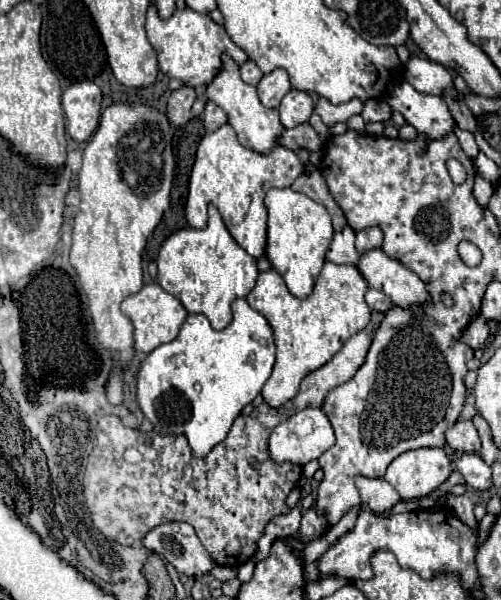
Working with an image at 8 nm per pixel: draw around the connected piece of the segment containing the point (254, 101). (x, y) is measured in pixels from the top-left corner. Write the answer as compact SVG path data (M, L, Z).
M222 57L224 61L224 67L222 71L214 77L214 81L208 85L208 99L214 101L216 105L220 105L226 115L228 115L228 123L234 127L236 135L238 135L238 141L256 151L256 153L262 153L262 155L268 155L272 151L272 147L276 147L280 143L280 137L284 133L284 127L278 119L278 111L276 109L266 109L258 95L256 95L256 87L252 85L246 85L242 79L240 79L240 71L238 71L238 65L230 59L230 57Z

